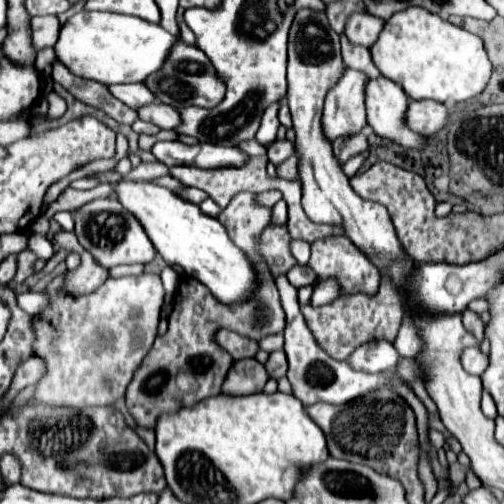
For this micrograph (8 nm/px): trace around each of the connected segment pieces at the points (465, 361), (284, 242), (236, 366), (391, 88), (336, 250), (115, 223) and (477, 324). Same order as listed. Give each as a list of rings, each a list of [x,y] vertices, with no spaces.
[[[465,348],[461,354],[461,364],[469,374],[481,376],[489,366],[489,354],[481,352],[481,348]]]
[[[267,224],[259,236],[257,250],[265,258],[273,276],[281,276],[281,272],[287,272],[297,264],[291,254],[291,236],[287,224]]]
[[[243,358],[235,360],[225,382],[223,382],[223,394],[227,396],[245,396],[261,392],[265,382],[269,380],[267,370],[261,362],[255,358]]]
[[[381,76],[377,80],[369,80],[367,84],[367,124],[379,134],[407,150],[421,150],[429,142],[425,136],[411,132],[405,122],[405,112],[409,106],[409,98],[401,86]]]
[[[335,236],[335,238],[323,238],[317,240],[311,246],[311,260],[309,266],[317,274],[317,282],[335,276],[341,284],[341,294],[353,294],[353,292],[365,292],[375,294],[379,288],[381,272],[375,268],[375,264],[369,262],[369,258],[347,238],[347,236]]]
[[[99,198],[81,206],[75,212],[75,232],[79,244],[105,268],[113,268],[117,264],[149,264],[157,254],[139,220],[115,198]]]
[[[465,310],[461,316],[463,316],[463,324],[467,326],[467,330],[471,330],[477,338],[483,338],[485,322],[481,320],[481,316],[479,316],[479,314],[475,314],[473,310]]]

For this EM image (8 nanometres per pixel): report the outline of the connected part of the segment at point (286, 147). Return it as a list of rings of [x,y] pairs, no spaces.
[[[287,138],[275,140],[275,142],[269,146],[269,160],[277,166],[277,164],[283,162],[285,158],[289,158],[291,152],[293,152],[293,142],[289,142]]]

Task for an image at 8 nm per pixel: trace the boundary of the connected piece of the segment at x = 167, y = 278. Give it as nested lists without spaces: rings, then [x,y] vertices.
[[[167,266],[167,268],[161,272],[161,280],[163,280],[165,292],[167,292],[169,296],[173,296],[175,290],[177,290],[177,286],[179,286],[179,274],[177,274],[171,266]]]

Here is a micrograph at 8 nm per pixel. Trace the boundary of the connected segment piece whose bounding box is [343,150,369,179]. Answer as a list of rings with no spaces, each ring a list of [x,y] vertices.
[[[365,150],[365,154],[357,154],[355,158],[349,158],[349,162],[343,166],[343,170],[345,170],[345,174],[349,176],[349,179],[363,166],[363,162],[367,160],[367,156],[369,156],[369,152]]]

